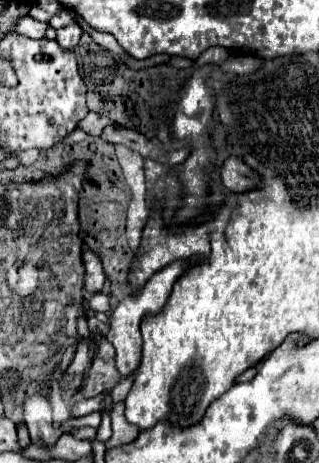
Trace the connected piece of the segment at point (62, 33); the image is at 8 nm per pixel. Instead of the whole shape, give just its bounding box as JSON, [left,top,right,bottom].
[57,23,81,49]

